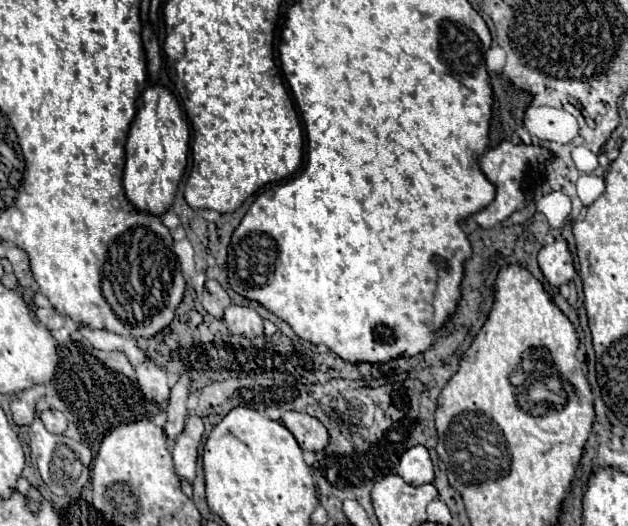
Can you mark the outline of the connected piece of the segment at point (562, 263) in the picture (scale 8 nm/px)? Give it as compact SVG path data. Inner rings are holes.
M556 240L554 244L544 246L538 252L538 264L540 264L544 278L554 288L568 284L576 276L574 260L572 260L568 244L564 240Z

